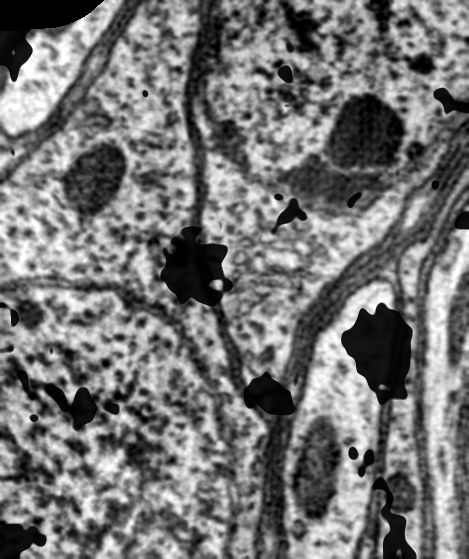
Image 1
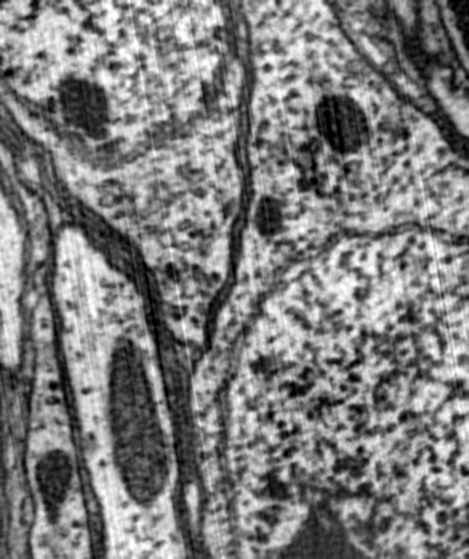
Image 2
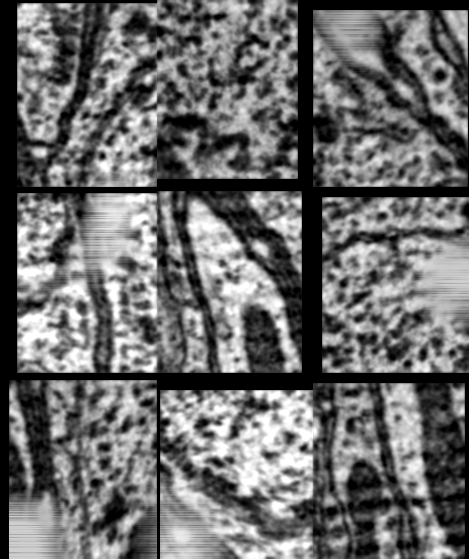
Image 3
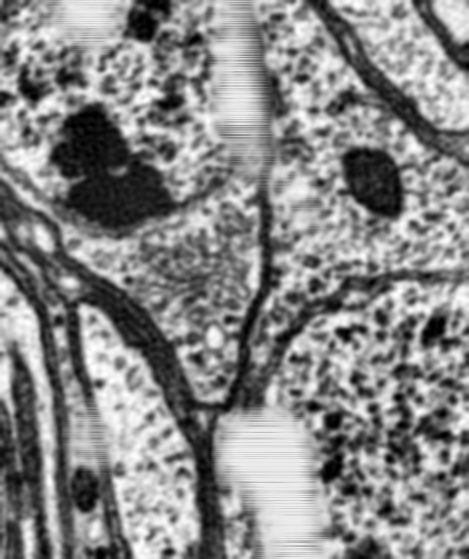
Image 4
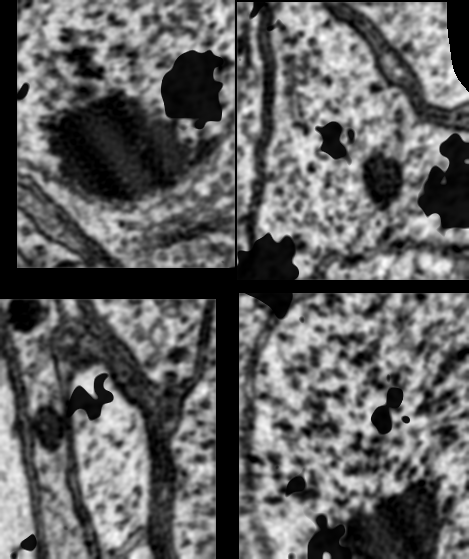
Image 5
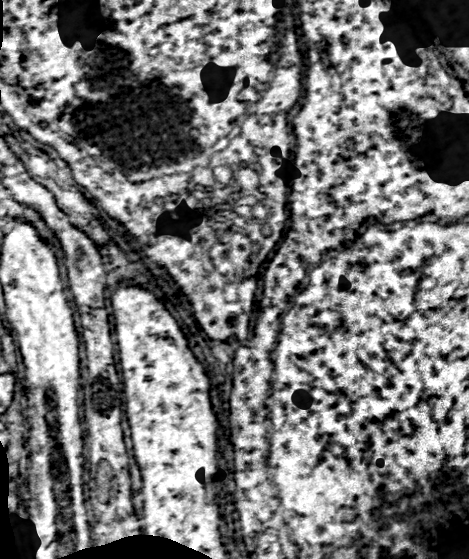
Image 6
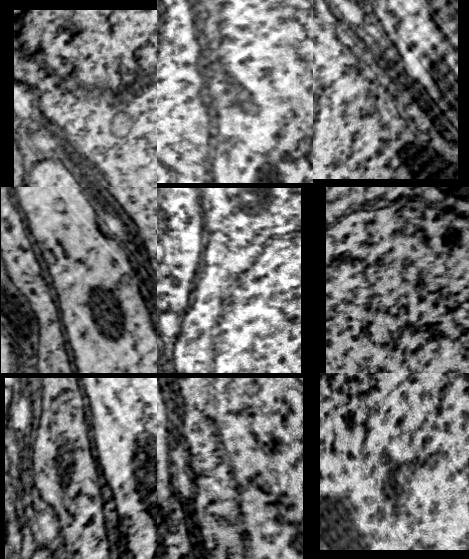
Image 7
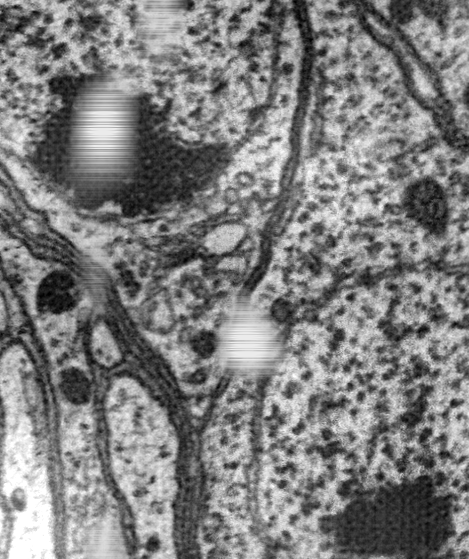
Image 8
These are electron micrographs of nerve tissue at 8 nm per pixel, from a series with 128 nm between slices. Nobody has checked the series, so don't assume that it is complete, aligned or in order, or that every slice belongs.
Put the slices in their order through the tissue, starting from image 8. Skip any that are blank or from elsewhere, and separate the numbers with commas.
8, 5, 6, 4, 1, 2, 3, 7

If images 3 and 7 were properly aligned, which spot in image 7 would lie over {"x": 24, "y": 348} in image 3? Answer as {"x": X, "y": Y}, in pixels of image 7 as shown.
{"x": 155, "y": 151}

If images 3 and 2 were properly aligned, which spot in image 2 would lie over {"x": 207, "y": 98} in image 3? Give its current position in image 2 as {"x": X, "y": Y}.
{"x": 379, "y": 478}

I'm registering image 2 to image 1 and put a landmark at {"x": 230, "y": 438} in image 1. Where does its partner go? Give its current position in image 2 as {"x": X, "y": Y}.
{"x": 227, "y": 402}

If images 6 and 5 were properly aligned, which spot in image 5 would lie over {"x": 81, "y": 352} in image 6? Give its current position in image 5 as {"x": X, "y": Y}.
{"x": 24, "y": 394}

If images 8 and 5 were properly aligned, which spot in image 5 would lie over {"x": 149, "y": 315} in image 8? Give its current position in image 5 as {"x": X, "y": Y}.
{"x": 117, "y": 328}

